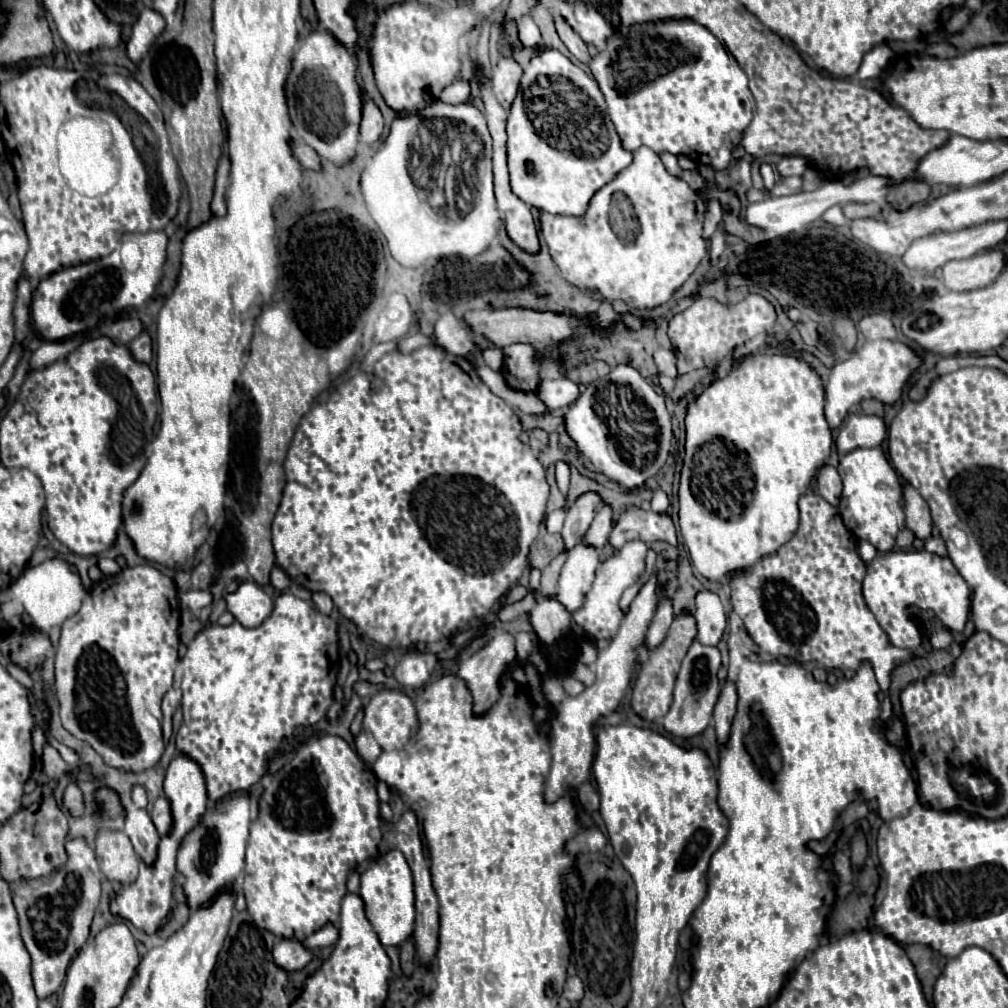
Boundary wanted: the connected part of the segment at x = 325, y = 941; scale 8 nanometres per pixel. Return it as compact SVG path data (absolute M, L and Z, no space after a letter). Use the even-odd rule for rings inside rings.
M327 924L325 928L321 928L321 930L313 932L311 936L307 936L307 938L303 940L303 946L305 946L307 950L311 950L311 948L325 948L325 946L335 944L335 942L337 942L337 936L339 936L337 928L335 928L333 924Z

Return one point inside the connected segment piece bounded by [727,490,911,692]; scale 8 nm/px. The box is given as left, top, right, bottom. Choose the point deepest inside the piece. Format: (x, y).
(804, 602)

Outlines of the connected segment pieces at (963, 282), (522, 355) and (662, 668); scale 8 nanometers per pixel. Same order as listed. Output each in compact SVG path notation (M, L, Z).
M989 250L967 260L951 260L943 266L943 284L949 290L965 292L989 286L1005 266L1001 252Z
M529 344L507 346L503 372L505 372L511 386L515 386L519 390L531 390L533 392L537 382L539 382L533 348Z
M681 614L681 616L673 618L673 624L671 624L665 640L657 648L647 650L647 660L643 660L643 664L641 664L641 670L637 674L637 680L633 684L633 694L631 694L631 708L643 720L657 722L659 718L663 718L669 712L671 698L673 698L673 684L675 684L677 672L679 672L679 664L685 658L695 636L697 636L695 618L691 614Z

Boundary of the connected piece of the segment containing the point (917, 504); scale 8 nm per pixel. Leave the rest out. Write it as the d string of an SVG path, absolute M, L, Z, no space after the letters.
M911 484L903 486L903 510L905 510L907 528L921 540L929 538L931 528L933 528L929 506L925 504L921 494Z

